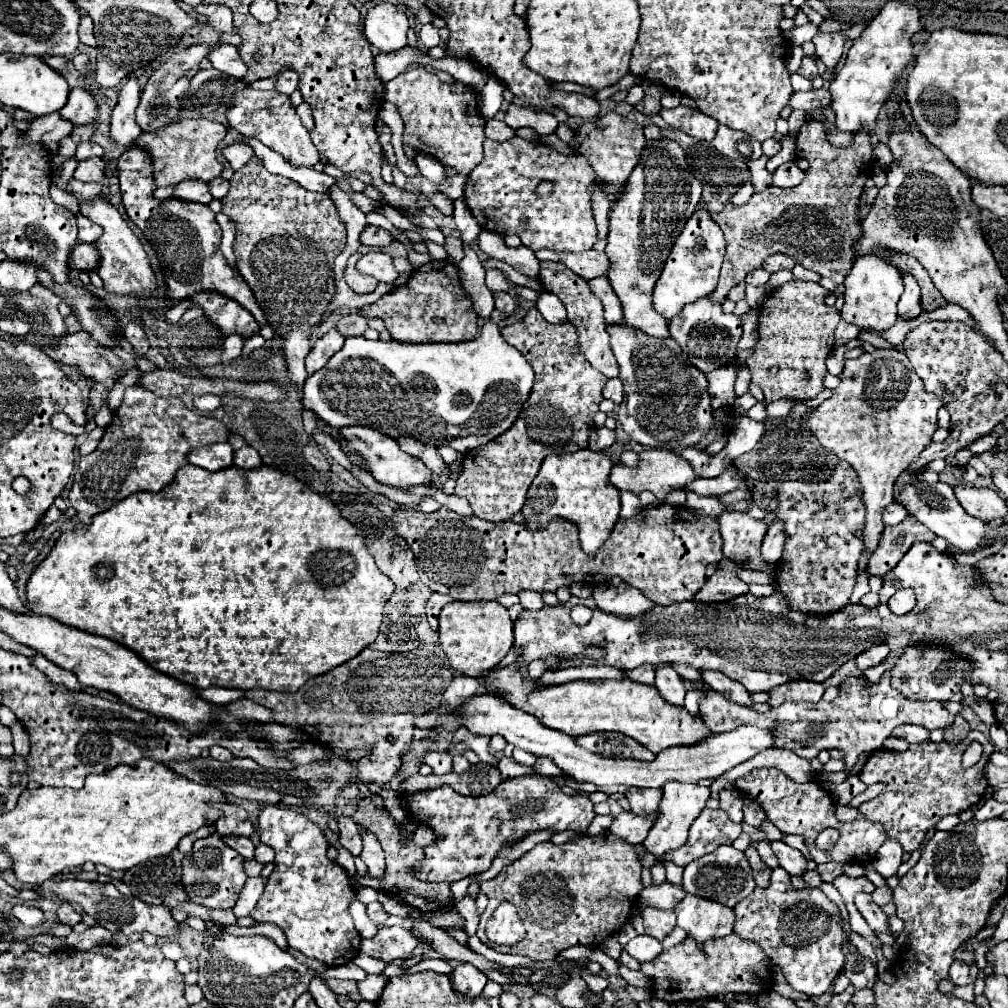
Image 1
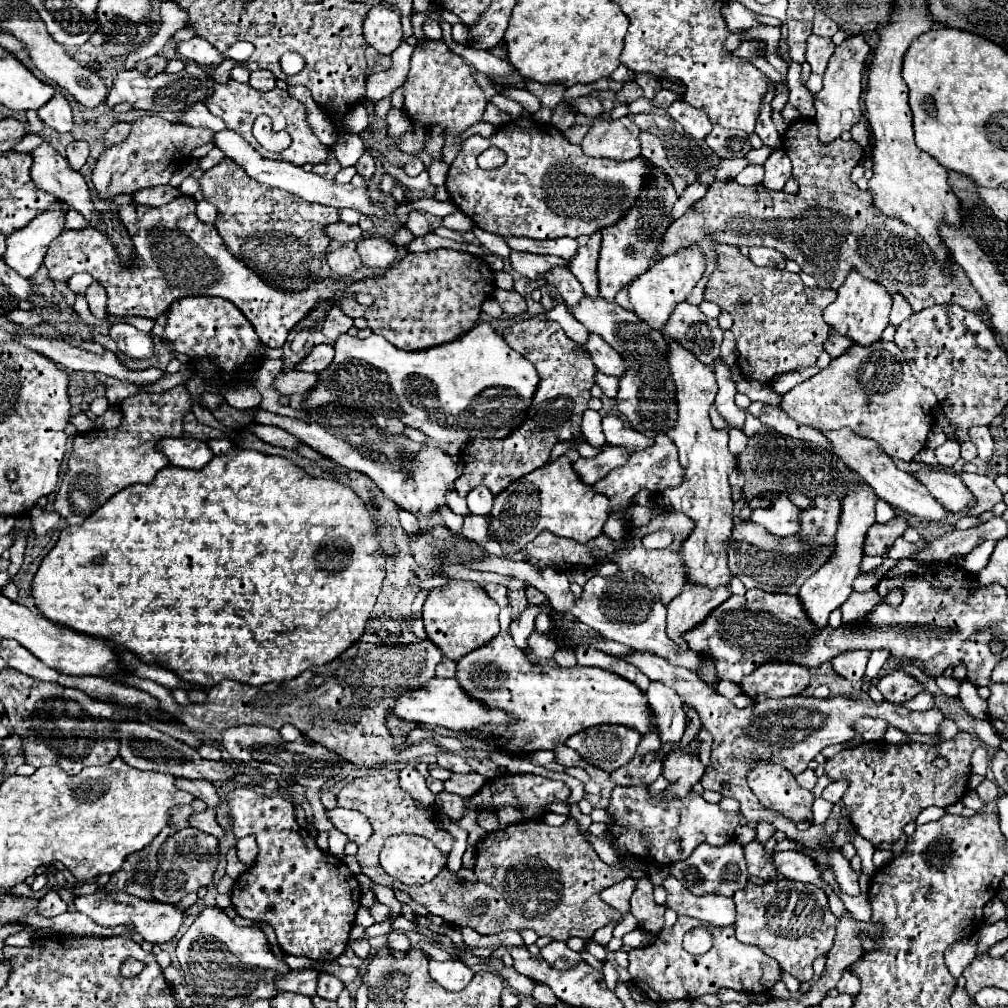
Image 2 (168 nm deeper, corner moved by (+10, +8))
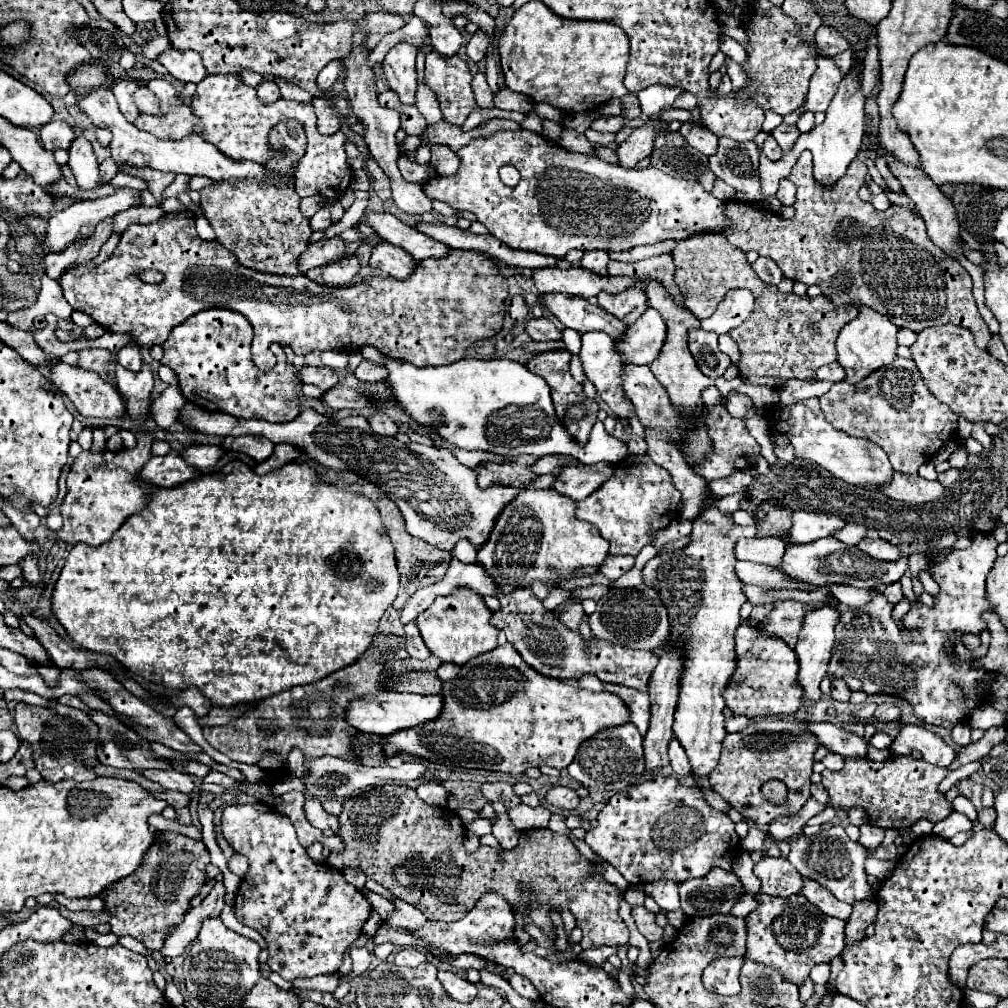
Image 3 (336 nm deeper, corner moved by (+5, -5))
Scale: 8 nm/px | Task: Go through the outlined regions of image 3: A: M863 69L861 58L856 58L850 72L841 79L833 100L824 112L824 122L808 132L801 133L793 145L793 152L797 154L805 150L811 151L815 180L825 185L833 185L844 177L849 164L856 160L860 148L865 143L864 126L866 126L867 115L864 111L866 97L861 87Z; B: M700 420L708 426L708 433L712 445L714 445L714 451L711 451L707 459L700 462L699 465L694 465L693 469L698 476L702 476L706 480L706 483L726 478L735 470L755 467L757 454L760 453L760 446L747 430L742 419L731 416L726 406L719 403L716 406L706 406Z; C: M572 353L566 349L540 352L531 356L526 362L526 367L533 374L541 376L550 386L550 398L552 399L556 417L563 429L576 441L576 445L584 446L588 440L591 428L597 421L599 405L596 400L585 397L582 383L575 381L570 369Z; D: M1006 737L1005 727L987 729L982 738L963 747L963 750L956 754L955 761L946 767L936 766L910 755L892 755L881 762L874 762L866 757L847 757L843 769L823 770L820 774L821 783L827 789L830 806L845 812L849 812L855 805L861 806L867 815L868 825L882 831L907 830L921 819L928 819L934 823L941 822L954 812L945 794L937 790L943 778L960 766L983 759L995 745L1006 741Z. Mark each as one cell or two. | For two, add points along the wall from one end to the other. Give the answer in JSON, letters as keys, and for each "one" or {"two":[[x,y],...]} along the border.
{"A":"one","B":"one","C":"one","D":"one"}

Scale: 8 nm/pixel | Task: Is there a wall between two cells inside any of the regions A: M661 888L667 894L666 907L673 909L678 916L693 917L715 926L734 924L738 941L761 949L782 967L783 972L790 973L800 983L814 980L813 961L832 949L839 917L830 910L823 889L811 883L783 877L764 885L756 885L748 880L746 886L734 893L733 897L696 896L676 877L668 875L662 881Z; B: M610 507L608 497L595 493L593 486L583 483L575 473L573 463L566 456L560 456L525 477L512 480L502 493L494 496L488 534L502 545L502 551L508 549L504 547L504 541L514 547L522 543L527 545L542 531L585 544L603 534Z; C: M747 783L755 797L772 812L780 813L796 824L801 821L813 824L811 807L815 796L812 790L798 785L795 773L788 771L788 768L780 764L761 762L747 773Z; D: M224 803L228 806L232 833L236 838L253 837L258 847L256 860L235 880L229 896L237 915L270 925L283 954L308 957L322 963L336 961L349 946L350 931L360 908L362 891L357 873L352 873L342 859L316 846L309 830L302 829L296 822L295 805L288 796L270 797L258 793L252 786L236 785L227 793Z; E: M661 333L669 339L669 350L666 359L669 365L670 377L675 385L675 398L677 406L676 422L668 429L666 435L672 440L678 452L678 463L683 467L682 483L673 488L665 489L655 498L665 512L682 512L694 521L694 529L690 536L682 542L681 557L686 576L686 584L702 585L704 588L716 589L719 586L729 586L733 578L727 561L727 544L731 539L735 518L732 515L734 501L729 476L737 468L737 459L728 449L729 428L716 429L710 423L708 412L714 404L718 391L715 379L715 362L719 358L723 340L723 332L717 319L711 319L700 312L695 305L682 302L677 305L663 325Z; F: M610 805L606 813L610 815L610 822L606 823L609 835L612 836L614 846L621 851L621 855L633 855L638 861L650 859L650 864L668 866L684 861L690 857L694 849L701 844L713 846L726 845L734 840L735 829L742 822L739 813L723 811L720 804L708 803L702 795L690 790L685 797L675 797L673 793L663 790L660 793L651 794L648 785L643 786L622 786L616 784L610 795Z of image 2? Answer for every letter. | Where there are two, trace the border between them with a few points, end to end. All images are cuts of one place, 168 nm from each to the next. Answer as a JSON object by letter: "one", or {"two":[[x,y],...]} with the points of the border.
{"A":{"two":[[733,897],[732,900],[735,907],[734,923]]},"B":"one","C":"one","D":"one","E":{"two":[[669,340],[676,340],[704,364],[713,369]]},"F":"one"}

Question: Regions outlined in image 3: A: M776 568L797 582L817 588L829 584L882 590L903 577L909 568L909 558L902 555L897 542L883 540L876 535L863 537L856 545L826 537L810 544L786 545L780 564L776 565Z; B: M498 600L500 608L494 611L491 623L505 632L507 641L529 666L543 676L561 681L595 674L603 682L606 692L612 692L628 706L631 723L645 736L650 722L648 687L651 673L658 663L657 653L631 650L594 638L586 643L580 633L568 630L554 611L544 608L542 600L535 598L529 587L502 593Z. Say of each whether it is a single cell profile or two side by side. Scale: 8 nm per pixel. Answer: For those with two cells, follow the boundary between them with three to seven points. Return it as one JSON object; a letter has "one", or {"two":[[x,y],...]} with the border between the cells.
{"A":{"two":[[855,545],[873,558],[885,561],[894,561],[901,554]]},"B":{"two":[[603,682],[616,682],[647,693]]}}

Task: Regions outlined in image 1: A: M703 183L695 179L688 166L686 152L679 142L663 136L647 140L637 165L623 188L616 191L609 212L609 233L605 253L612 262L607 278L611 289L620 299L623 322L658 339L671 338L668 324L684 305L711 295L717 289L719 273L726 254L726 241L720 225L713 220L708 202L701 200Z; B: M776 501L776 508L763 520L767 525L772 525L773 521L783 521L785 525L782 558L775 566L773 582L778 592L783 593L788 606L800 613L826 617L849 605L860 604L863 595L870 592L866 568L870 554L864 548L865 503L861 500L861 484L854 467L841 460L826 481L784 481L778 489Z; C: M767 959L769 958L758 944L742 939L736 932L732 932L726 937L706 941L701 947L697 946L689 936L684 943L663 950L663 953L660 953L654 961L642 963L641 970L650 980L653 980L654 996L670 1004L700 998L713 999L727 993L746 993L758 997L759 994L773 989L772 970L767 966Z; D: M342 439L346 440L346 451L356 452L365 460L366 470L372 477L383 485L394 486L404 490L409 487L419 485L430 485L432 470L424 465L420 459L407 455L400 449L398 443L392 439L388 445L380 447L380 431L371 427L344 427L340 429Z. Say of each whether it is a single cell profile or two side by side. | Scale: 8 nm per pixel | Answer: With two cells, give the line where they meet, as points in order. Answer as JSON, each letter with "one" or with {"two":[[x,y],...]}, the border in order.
{"A":{"two":[[700,199],[670,248],[652,289],[652,306],[661,315],[669,319]]},"B":{"two":[[864,550],[859,554],[857,560],[856,581],[849,597],[851,604]]},"C":"one","D":"one"}

